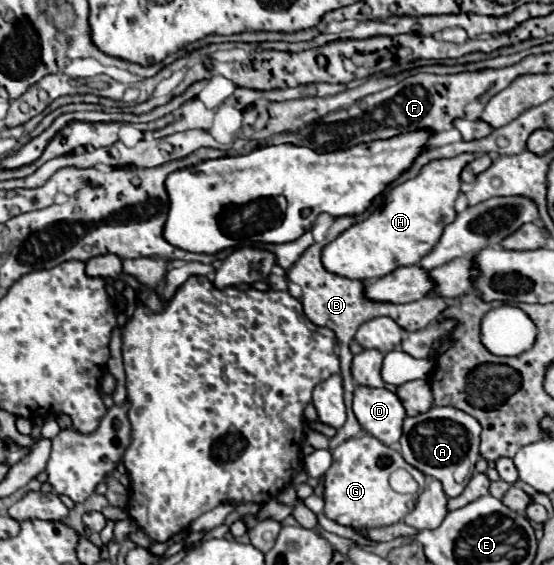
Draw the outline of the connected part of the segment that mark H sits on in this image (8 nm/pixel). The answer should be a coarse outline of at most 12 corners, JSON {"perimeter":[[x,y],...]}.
{"perimeter":[[472,153],[430,161],[322,251],[330,273],[416,265],[454,221]]}

